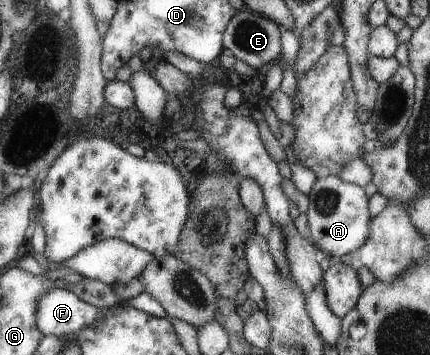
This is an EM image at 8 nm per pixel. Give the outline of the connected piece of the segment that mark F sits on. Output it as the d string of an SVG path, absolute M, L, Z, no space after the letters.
M49 287L37 297L34 311L42 336L63 337L75 335L80 328L93 324L112 308L97 308L79 300L67 289Z

